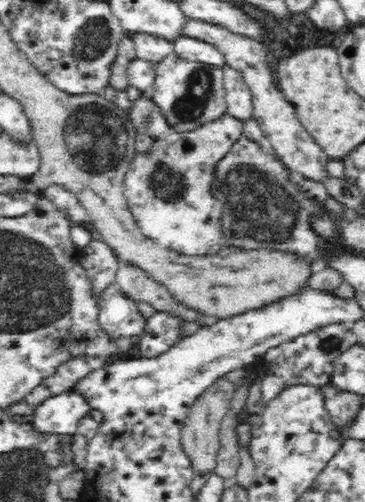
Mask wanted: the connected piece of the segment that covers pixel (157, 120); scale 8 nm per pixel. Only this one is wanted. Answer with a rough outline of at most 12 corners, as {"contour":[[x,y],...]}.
{"contour":[[149,97],[132,102],[128,113],[135,132],[158,139],[171,131]]}

